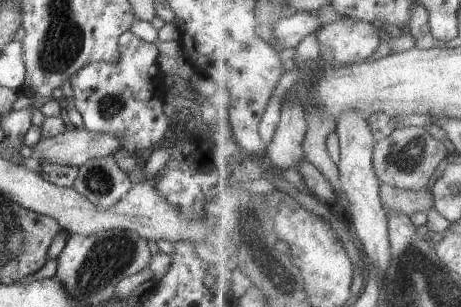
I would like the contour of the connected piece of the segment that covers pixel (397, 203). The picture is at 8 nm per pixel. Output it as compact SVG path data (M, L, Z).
M383 183L381 196L388 211L402 212L402 214L410 217L416 212L428 212L428 210L432 210L436 206L433 190L428 190L428 188L412 191Z

